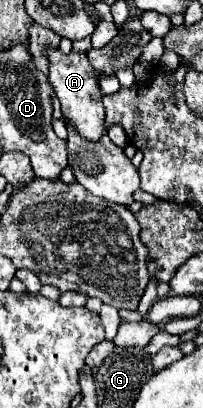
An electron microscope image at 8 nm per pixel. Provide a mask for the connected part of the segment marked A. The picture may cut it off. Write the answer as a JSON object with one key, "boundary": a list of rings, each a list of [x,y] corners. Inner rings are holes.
{"boundary":[[[48,48],[48,78],[54,88],[54,94],[58,96],[62,104],[62,112],[68,124],[72,124],[80,136],[86,140],[98,140],[104,134],[104,106],[102,106],[102,92],[96,80],[96,72],[88,62],[88,56],[84,52],[68,52],[62,54],[58,48]]]}

